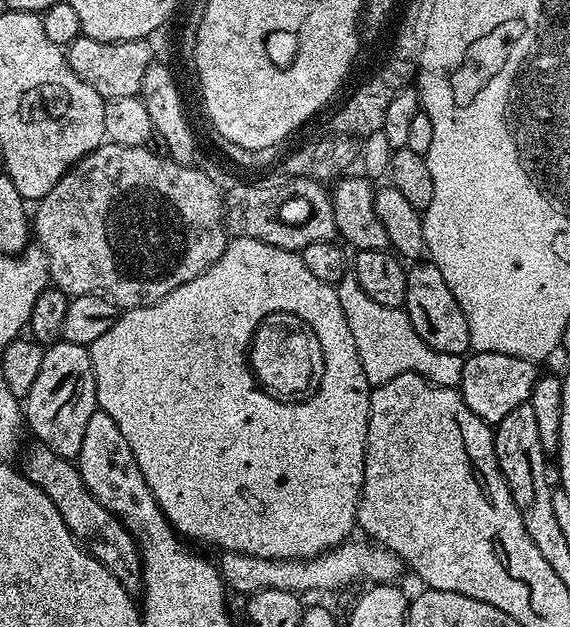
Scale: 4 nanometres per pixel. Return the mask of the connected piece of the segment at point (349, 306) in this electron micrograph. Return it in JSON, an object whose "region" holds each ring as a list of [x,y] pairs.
{"region":[[[352,274],[346,275],[336,287],[340,310],[344,310],[344,318],[348,318],[348,330],[352,330],[356,354],[360,354],[360,366],[364,366],[364,378],[368,378],[371,386],[383,384],[409,372],[422,376],[436,386],[458,388],[461,385],[463,357],[432,350],[432,346],[428,346],[428,342],[416,334],[416,326],[412,326],[408,314],[402,308],[385,308],[380,306],[380,302],[372,302],[372,298],[364,294],[358,279]]]}

